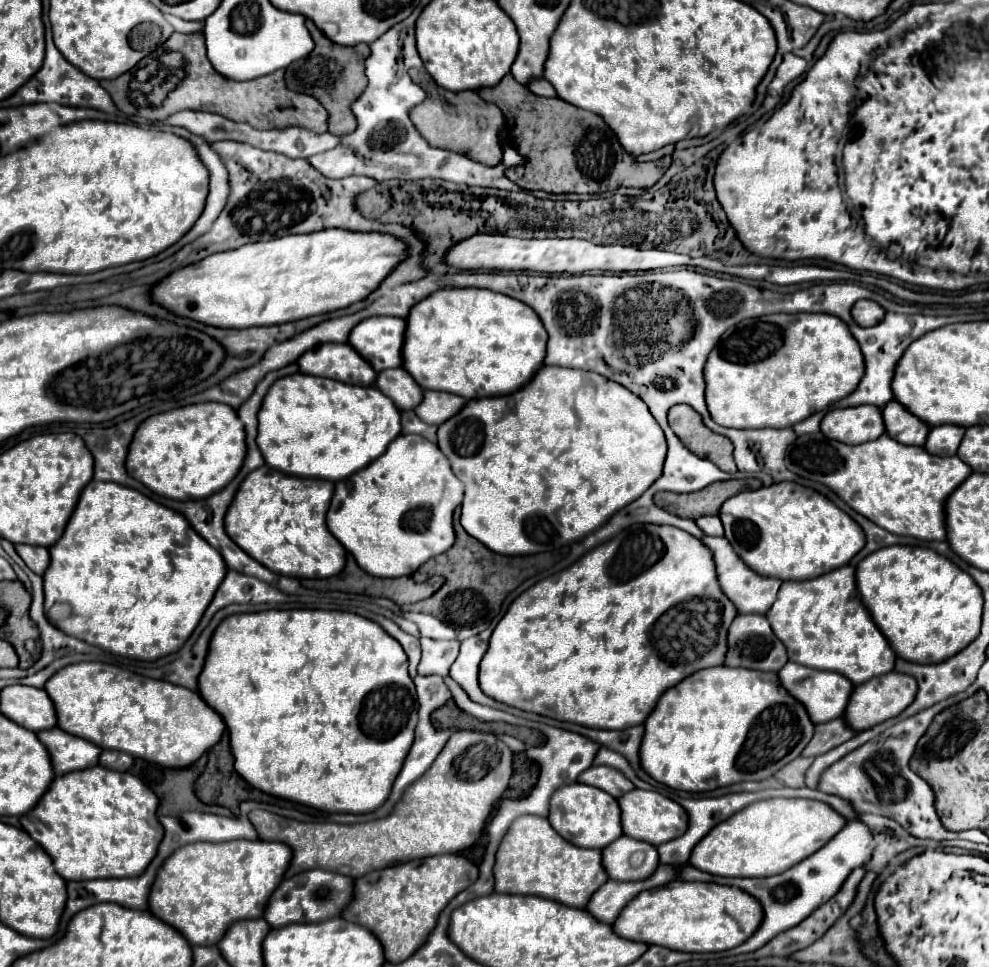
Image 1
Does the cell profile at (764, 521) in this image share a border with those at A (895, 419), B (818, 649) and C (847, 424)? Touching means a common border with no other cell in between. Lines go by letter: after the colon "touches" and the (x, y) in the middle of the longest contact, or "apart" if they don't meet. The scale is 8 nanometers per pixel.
A: apart
B: touches (816, 576)
C: apart

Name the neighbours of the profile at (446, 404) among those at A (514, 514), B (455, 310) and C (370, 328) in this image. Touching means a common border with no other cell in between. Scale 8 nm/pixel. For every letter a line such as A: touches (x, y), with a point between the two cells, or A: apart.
A: touches (453, 415)
B: touches (447, 391)
C: apart

